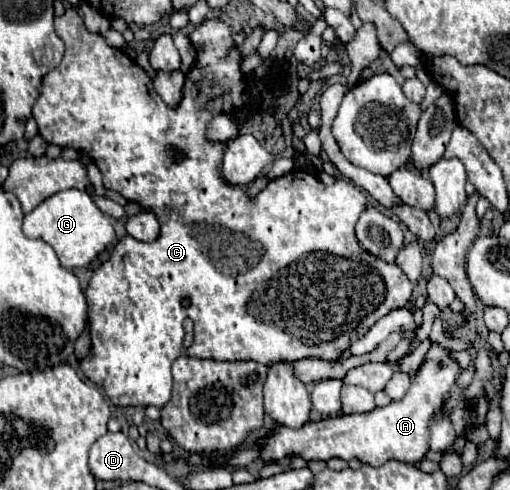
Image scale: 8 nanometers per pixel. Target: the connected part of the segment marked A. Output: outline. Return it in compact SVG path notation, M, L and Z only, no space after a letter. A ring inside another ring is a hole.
M432 343L428 349L420 369L412 377L412 385L406 395L398 401L392 401L386 407L376 407L370 413L360 415L336 415L326 417L314 423L306 423L302 429L276 427L274 433L260 437L256 443L260 445L260 459L280 461L284 457L302 457L306 461L328 461L330 457L340 457L344 461L360 459L372 467L378 467L390 459L402 463L418 463L428 451L430 439L430 423L432 419L444 411L446 397L460 375L460 363L452 357L452 349Z

